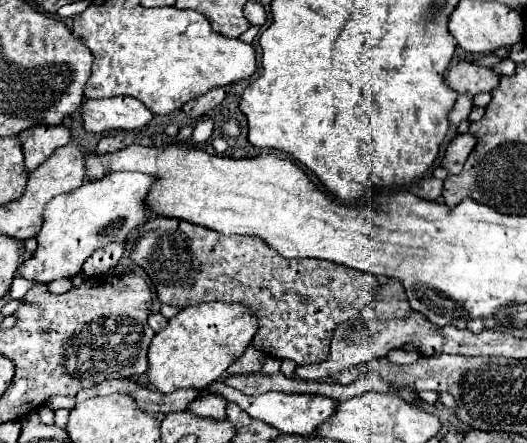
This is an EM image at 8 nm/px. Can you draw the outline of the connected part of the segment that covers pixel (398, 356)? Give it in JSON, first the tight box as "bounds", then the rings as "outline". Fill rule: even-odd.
{"bounds":[387,349,421,365],"outline":[[[393,349],[387,359],[391,363],[397,363],[397,365],[407,365],[407,363],[415,363],[417,359],[421,357],[419,351],[403,351],[403,349]]]}

